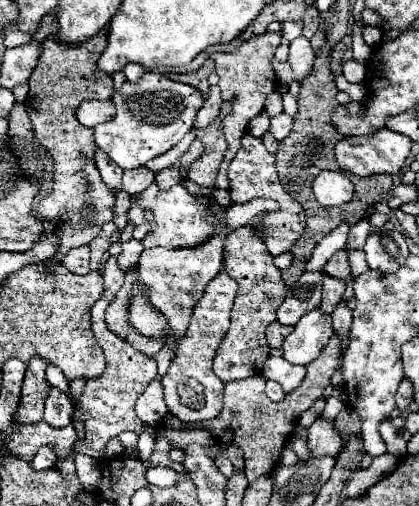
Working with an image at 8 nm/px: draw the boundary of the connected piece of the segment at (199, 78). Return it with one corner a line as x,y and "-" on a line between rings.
207,59
199,71
195,71
195,73
187,73
187,75
171,75
171,79
173,79
173,81
187,83
187,85
193,85
197,91
201,91
203,95
207,95
207,91
209,91
207,77
209,77
213,71
215,71
213,59

